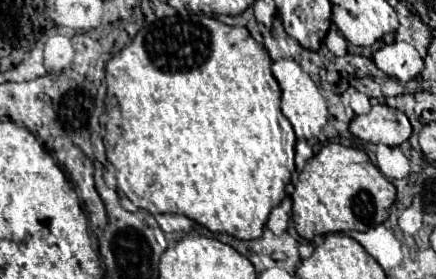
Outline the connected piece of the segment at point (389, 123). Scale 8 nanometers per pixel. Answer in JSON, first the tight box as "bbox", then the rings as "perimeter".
{"bbox":[350,103,412,147],"perimeter":[[[378,103],[370,113],[356,115],[350,121],[350,133],[374,145],[384,143],[388,147],[398,147],[410,139],[412,125],[402,111]]]}

